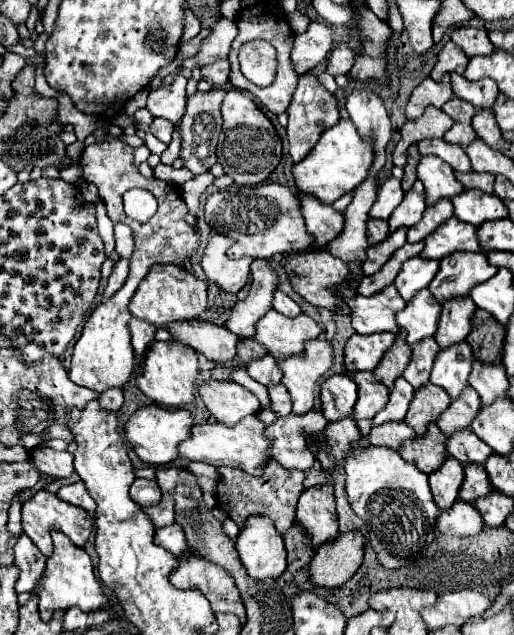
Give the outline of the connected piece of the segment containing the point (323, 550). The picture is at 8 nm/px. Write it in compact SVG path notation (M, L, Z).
M347 532L319 546L309 564L309 578L319 588L337 590L359 570L361 562L363 536L359 532Z

